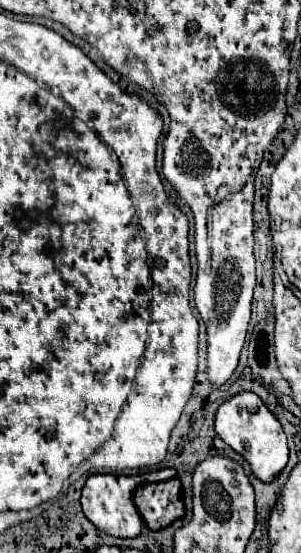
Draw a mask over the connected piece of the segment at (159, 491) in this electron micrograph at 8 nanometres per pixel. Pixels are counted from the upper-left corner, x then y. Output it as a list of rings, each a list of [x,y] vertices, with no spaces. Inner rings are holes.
[[[178,478],[156,484],[142,484],[134,492],[134,504],[150,530],[166,528],[168,524],[184,516]]]

